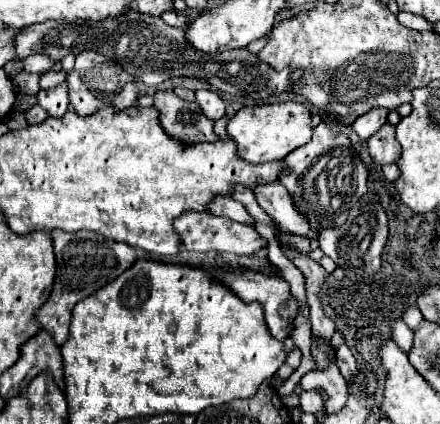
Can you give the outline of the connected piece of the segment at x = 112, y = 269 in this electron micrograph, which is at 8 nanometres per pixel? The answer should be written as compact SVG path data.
M52 230L52 240L54 240L54 254L56 254L56 280L54 280L54 290L46 304L38 310L36 320L46 328L56 344L64 344L68 338L70 330L70 318L72 318L72 308L106 286L108 282L116 280L124 270L128 270L136 262L136 250L128 244L122 242L112 242L110 238L104 238L102 234L90 232L90 230L80 230L74 234L62 232L62 230Z

